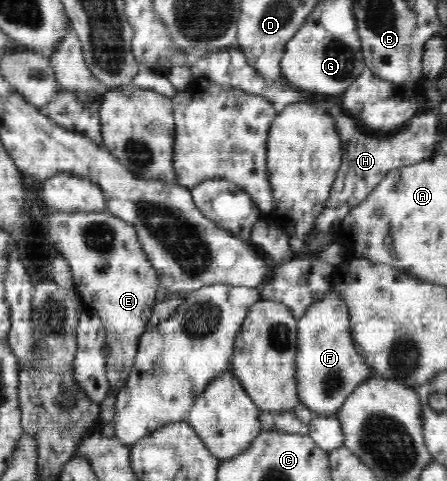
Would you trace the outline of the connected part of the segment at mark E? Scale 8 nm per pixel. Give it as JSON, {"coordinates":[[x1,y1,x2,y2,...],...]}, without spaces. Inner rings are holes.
{"coordinates":[[53,210,49,212,49,231,55,249,67,260,73,274,75,291,81,299,95,309,105,327,105,347,107,357,107,380,110,393,119,393,126,387,127,377,134,368,140,337,146,333,152,311,156,305,156,293,160,280,156,268,151,265,133,225,106,210]]}

